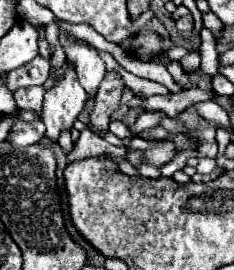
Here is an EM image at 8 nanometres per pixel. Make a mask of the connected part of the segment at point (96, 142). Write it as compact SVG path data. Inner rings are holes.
M84 129L80 133L80 139L76 143L76 147L72 149L72 153L66 157L66 163L76 163L84 157L96 157L96 155L112 155L116 159L122 159L124 155L128 153L126 147L118 147L118 145L112 145L108 143L106 139L98 137L96 133L92 133L90 129Z

